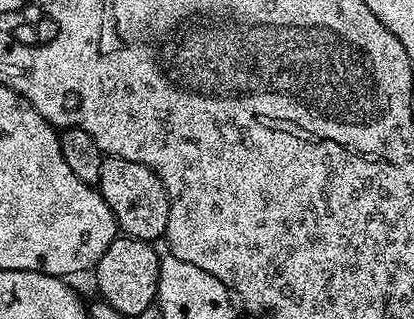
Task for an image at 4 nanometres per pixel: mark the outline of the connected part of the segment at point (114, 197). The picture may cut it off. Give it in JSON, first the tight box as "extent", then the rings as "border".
{"extent":[99,157,169,241],"border":[[[105,157],[101,160],[101,182],[99,190],[111,213],[117,219],[118,228],[130,239],[157,241],[167,229],[169,198],[159,177],[147,165],[135,161]]]}

